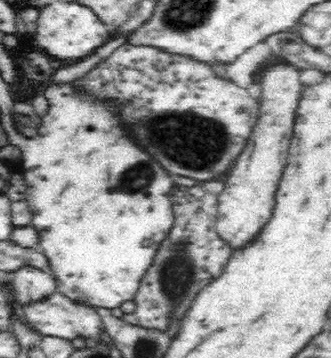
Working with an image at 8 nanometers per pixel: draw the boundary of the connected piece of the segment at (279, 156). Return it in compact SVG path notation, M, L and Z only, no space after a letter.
M271 65L261 73L261 97L256 122L247 145L237 156L229 172L224 190L218 199L216 228L219 235L233 248L245 245L269 221L274 208L274 197L280 177L287 165L287 153L291 147L295 113L301 101L303 83L301 72L293 65Z

